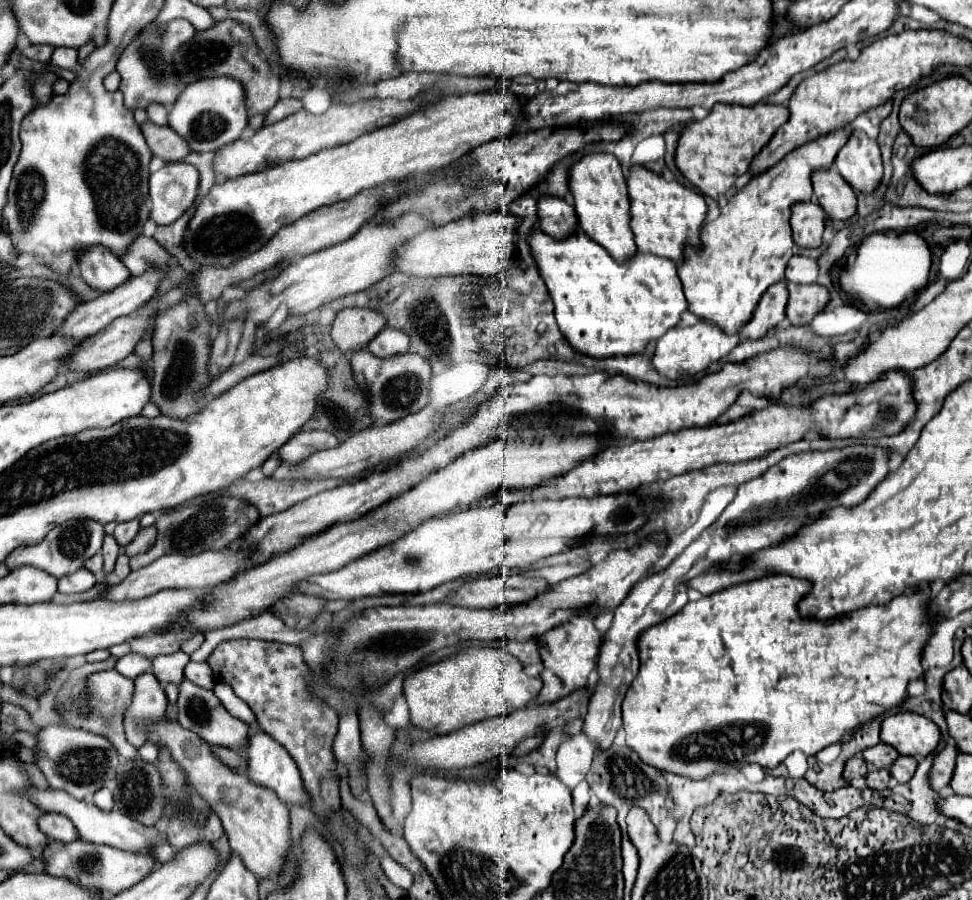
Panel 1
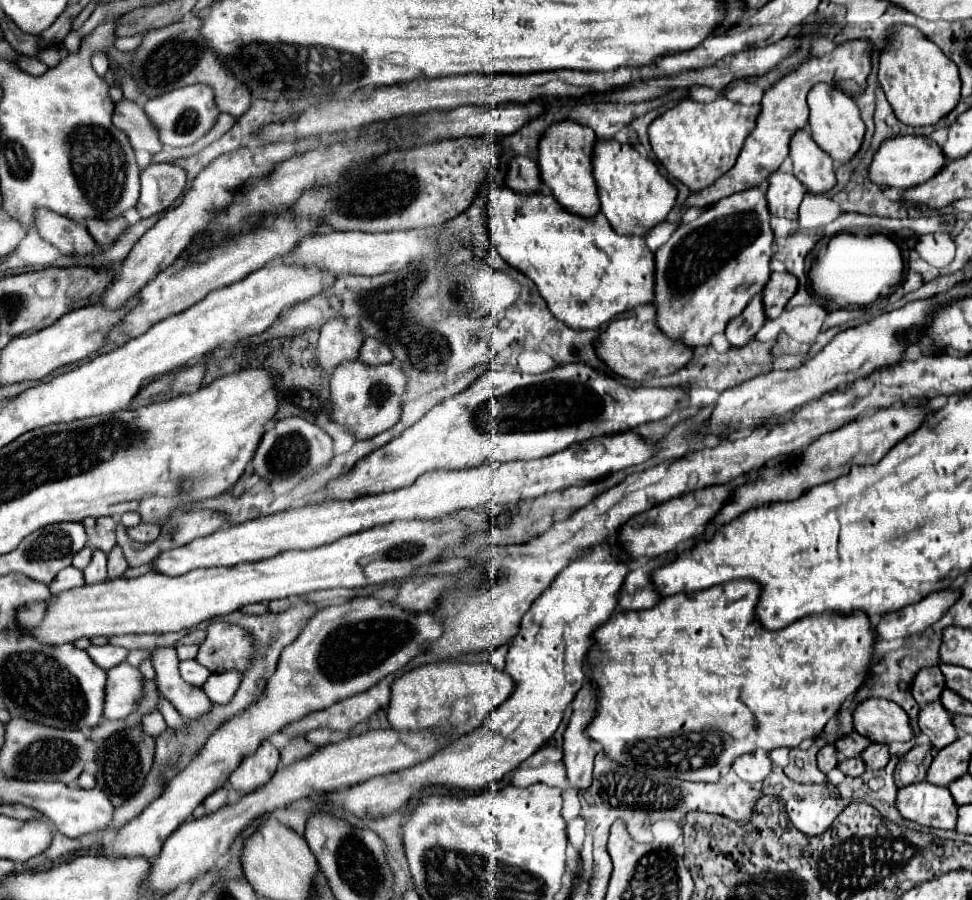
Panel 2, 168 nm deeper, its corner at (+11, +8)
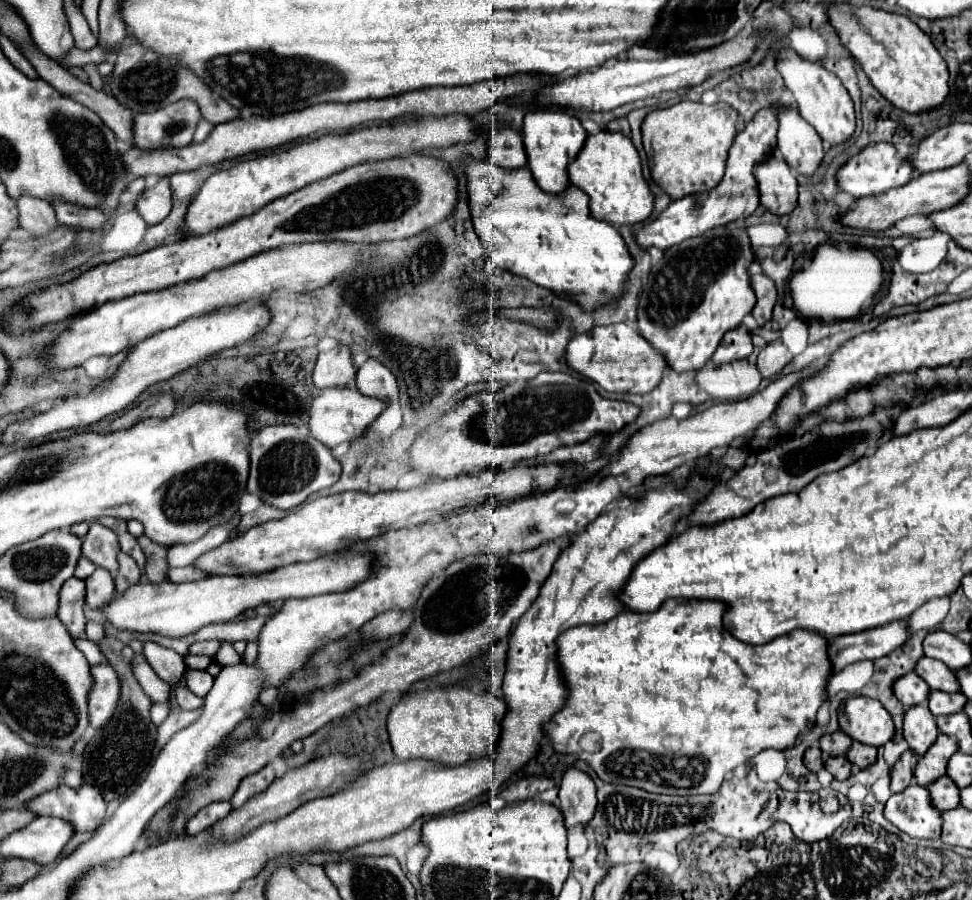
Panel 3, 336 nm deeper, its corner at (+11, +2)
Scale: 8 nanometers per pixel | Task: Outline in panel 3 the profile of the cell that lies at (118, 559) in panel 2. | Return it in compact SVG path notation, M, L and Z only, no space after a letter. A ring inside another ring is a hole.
M120 553L118 555L118 563L120 563L120 569L118 569L118 575L116 575L116 591L118 593L124 593L128 587L140 583L140 577L142 577L142 569L136 565L136 561L126 555L126 553Z

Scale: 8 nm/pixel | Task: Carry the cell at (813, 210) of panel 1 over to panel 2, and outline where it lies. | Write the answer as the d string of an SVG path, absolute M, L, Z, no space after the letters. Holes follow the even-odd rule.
M776 171L770 175L766 199L768 199L770 213L774 217L796 221L798 207L804 195L806 195L806 187L794 175L782 173L782 171Z

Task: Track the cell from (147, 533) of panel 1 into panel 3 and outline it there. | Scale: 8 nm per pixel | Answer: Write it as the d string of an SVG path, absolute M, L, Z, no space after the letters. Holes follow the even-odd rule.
M146 535L138 537L138 543L146 555L146 567L144 567L144 573L148 577L150 583L164 583L168 581L168 561L166 561L166 547L150 541Z

